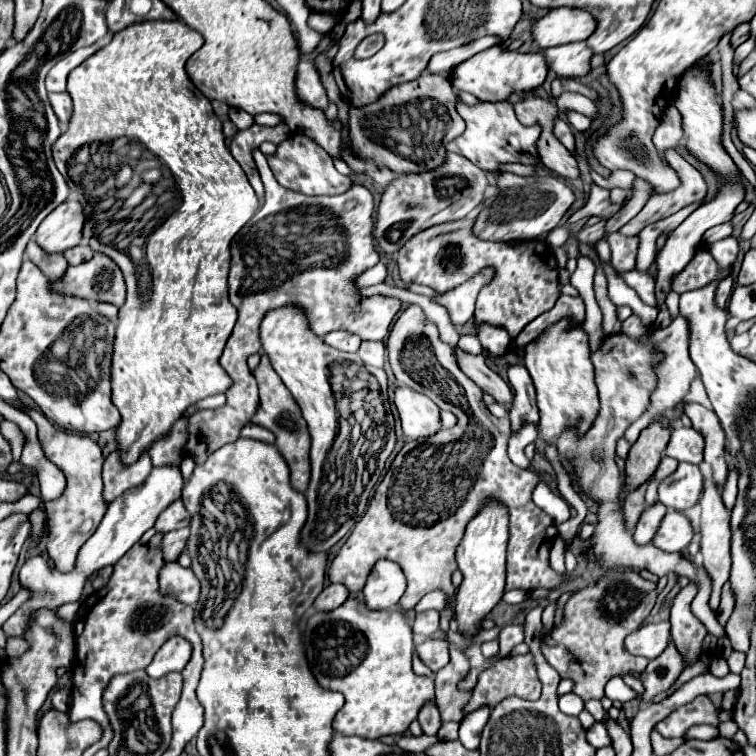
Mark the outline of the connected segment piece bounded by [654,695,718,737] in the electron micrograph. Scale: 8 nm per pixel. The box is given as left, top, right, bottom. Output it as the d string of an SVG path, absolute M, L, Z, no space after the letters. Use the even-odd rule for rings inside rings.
M700 695L694 701L678 707L666 719L662 719L660 723L656 723L654 729L662 737L684 737L690 727L700 725L700 723L718 725L716 707L714 707L714 703L706 695Z

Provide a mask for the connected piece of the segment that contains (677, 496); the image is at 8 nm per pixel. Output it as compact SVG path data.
M680 463L678 469L666 477L658 487L658 499L676 511L690 509L698 503L704 491L704 477L692 463Z

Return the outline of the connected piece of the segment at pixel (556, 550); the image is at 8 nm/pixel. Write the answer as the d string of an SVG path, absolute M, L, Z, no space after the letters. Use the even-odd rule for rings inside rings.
M556 537L552 542L552 547L550 547L550 565L552 565L552 568L558 571L558 573L563 573L565 571L564 546L564 540L560 537Z

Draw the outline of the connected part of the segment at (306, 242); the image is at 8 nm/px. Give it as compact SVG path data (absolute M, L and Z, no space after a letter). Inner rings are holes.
M258 147L252 155L266 189L266 205L262 203L260 211L242 227L230 247L232 265L228 293L232 305L238 309L238 321L220 357L220 365L232 377L234 385L226 391L228 401L224 407L196 413L188 419L188 441L184 453L190 455L196 465L204 463L212 451L236 441L240 429L248 425L254 411L258 411L260 393L246 359L260 349L258 325L266 311L294 303L308 311L310 327L320 337L328 331L344 329L362 339L382 341L388 335L394 315L402 307L396 297L364 297L356 285L356 277L380 261L372 241L372 193L358 183L354 183L346 193L334 197L308 197L294 193L278 185Z

